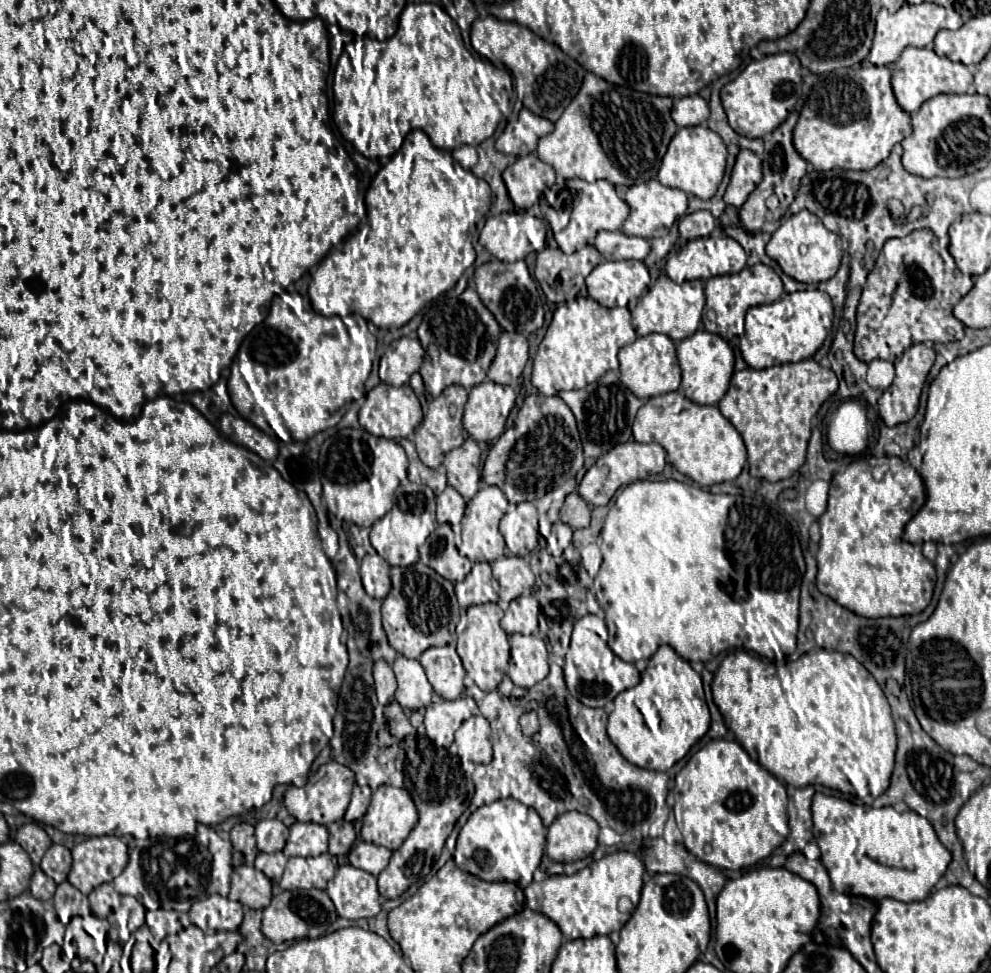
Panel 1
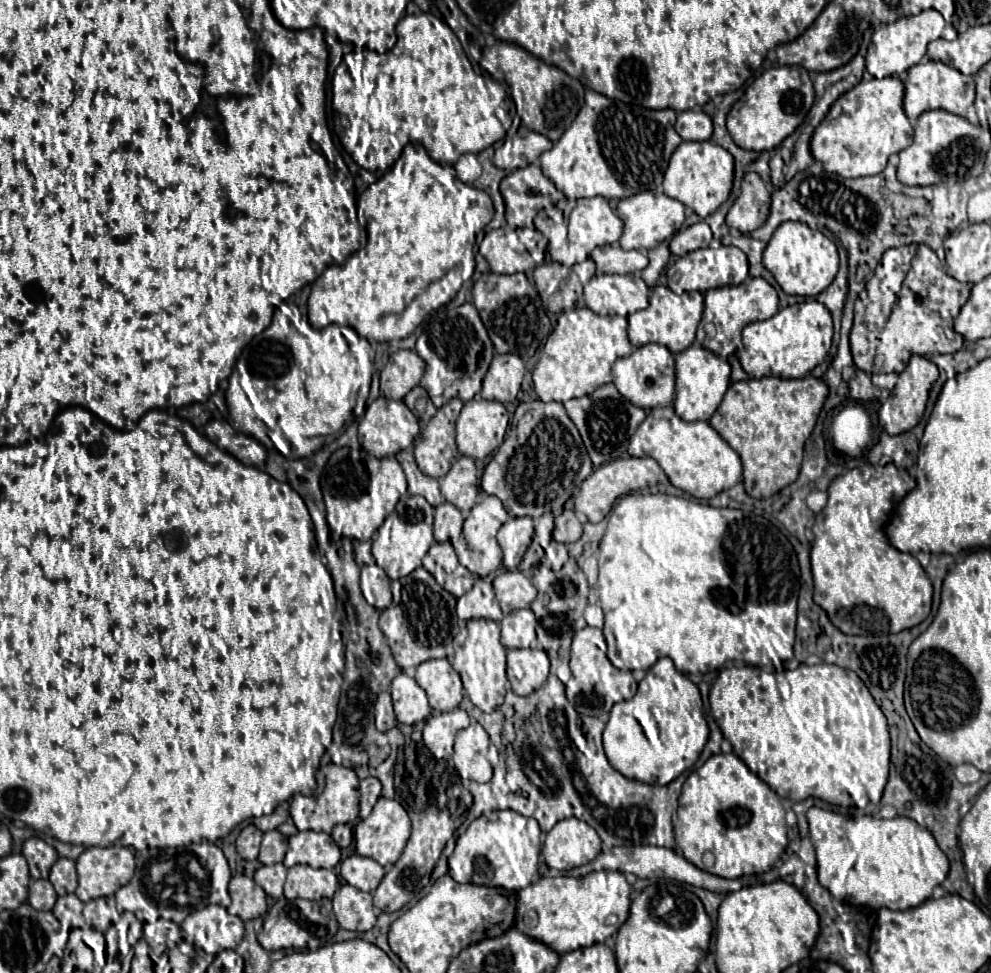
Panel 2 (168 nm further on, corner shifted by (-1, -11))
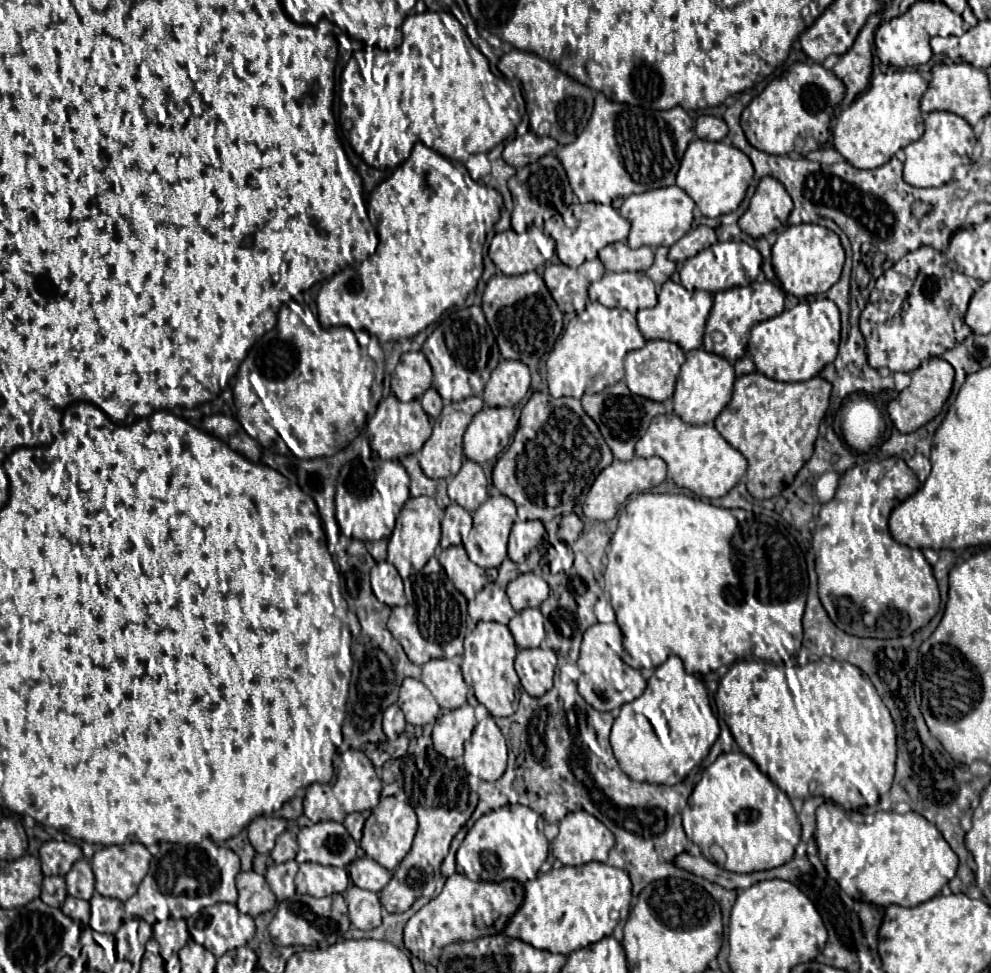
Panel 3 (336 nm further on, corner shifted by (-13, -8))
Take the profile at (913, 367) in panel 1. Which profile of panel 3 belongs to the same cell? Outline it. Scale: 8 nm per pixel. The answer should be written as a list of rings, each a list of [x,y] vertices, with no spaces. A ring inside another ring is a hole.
[[[932,357],[932,359],[928,359],[928,361],[924,361],[924,363],[922,363],[922,365],[918,367],[918,369],[914,369],[914,371],[912,371],[912,373],[911,372],[908,373],[908,375],[912,375],[912,383],[910,383],[910,387],[906,387],[904,391],[898,391],[898,389],[896,389],[895,386],[895,390],[899,393],[900,392],[902,393],[900,393],[900,395],[898,393],[898,397],[890,401],[890,405],[887,406],[888,415],[890,415],[890,419],[892,420],[896,429],[900,431],[900,433],[912,433],[912,431],[916,431],[918,427],[922,427],[922,425],[926,425],[926,423],[928,423],[930,419],[934,419],[934,417],[936,417],[936,415],[938,415],[938,413],[942,411],[942,405],[944,405],[944,401],[946,401],[946,399],[948,399],[948,395],[950,395],[950,389],[952,389],[952,381],[954,381],[954,369],[952,369],[952,365],[950,365],[948,361],[944,361],[944,359],[940,359],[940,357]]]

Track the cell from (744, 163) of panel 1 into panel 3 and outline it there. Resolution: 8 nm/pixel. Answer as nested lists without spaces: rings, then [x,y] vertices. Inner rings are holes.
[[[762,177],[748,211],[738,219],[738,225],[750,237],[764,237],[770,231],[784,227],[792,211],[792,199],[784,185],[774,177]]]

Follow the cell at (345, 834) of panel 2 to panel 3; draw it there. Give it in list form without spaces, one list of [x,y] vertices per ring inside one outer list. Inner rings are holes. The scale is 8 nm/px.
[[[352,813],[352,815],[348,815],[348,817],[344,819],[344,827],[348,829],[348,833],[350,833],[356,841],[360,841],[360,839],[362,839],[362,827],[364,827],[364,817],[362,817],[362,813]]]

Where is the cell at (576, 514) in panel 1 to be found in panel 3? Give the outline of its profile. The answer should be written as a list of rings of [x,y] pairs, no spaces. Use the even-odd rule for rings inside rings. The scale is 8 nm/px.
[[[570,513],[570,515],[562,517],[562,521],[560,521],[558,539],[572,545],[578,539],[578,535],[582,533],[582,529],[584,529],[584,525],[582,525],[580,517],[576,513]]]

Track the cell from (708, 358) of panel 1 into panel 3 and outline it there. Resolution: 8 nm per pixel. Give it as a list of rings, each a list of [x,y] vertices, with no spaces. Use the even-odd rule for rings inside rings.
[[[694,349],[686,353],[686,363],[680,369],[678,381],[676,381],[676,391],[674,391],[674,413],[680,415],[686,423],[690,425],[704,425],[704,423],[714,423],[714,419],[720,415],[720,411],[728,405],[732,397],[732,387],[736,381],[734,365],[716,355],[708,353],[706,349]]]

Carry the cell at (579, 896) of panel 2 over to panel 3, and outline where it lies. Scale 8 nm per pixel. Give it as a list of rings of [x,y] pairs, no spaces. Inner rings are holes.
[[[606,863],[550,869],[528,881],[524,889],[524,903],[516,911],[516,917],[508,921],[504,933],[550,953],[568,955],[610,937],[616,925],[628,919],[631,909],[632,883],[628,873]]]

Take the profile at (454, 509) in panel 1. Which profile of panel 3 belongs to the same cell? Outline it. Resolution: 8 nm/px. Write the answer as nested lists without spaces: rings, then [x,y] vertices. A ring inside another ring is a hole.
[[[452,503],[450,507],[446,507],[444,517],[442,517],[442,549],[450,547],[450,545],[462,544],[460,531],[470,531],[473,526],[473,519],[469,512],[460,505]]]

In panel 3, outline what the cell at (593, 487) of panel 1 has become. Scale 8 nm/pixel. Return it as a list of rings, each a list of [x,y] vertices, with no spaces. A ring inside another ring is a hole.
[[[633,457],[632,461],[619,461],[614,459],[612,465],[608,465],[598,477],[596,481],[592,483],[588,495],[586,495],[586,501],[582,505],[584,509],[584,515],[588,519],[594,519],[594,521],[610,521],[620,505],[628,499],[628,495],[632,493],[638,493],[638,491],[648,491],[648,489],[654,489],[658,487],[664,479],[666,479],[666,463],[664,459],[660,457]]]

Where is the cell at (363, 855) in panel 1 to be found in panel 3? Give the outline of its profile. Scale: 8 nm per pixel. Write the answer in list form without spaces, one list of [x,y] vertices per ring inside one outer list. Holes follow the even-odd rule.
[[[358,857],[356,861],[350,863],[350,877],[356,887],[380,891],[392,879],[392,871],[388,871],[370,857]]]

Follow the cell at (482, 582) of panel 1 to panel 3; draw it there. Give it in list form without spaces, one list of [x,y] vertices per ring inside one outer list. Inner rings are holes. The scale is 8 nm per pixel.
[[[488,583],[474,601],[470,601],[468,613],[474,621],[498,621],[504,625],[516,615],[506,591],[496,583]]]

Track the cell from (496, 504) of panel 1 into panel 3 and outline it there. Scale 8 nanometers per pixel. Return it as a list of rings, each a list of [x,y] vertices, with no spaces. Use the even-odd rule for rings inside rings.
[[[496,494],[484,501],[473,513],[473,527],[464,544],[469,559],[484,569],[494,569],[500,567],[500,563],[508,557],[506,545],[508,545],[508,533],[510,527],[516,519],[516,505],[512,499],[504,497],[502,494]]]

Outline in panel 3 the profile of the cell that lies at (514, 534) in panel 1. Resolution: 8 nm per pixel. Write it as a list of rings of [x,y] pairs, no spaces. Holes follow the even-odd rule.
[[[516,521],[512,525],[508,541],[508,557],[516,563],[524,563],[528,553],[542,541],[544,525],[542,521]]]

